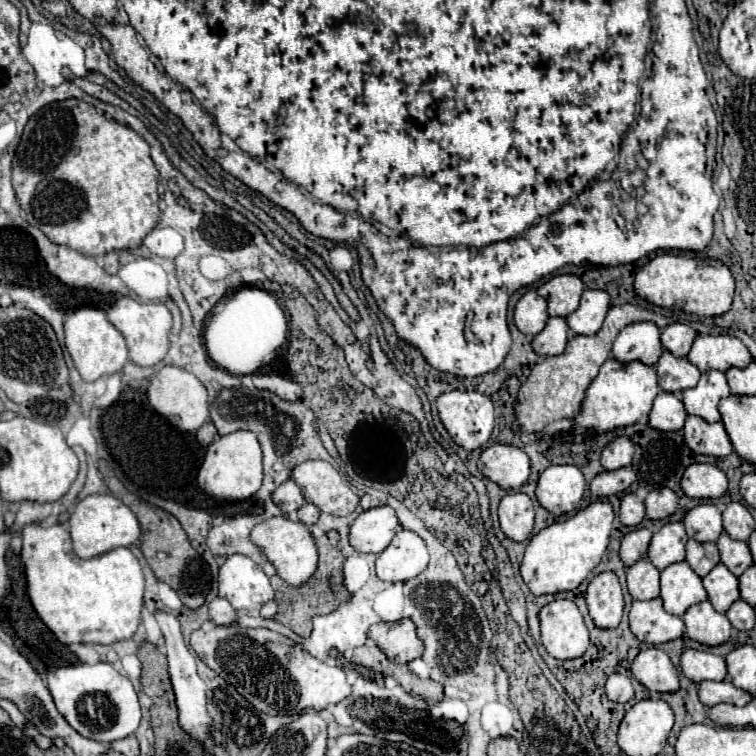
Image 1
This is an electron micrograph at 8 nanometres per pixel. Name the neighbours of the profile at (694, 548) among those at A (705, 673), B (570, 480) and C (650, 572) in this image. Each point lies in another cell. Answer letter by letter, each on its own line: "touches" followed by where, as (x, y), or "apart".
A: apart
B: apart
C: apart

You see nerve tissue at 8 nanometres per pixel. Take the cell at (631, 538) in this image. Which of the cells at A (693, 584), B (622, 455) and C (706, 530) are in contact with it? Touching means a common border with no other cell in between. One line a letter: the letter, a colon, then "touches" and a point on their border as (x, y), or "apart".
A: apart
B: apart
C: apart

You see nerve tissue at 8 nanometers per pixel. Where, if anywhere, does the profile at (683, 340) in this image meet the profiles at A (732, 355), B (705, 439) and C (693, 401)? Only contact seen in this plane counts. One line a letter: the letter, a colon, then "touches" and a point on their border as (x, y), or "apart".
A: touches (691, 344)
B: apart
C: apart

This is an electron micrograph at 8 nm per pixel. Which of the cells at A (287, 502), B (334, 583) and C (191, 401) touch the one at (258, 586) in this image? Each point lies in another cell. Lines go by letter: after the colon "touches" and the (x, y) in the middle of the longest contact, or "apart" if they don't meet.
A: apart
B: touches (272, 588)
C: apart

